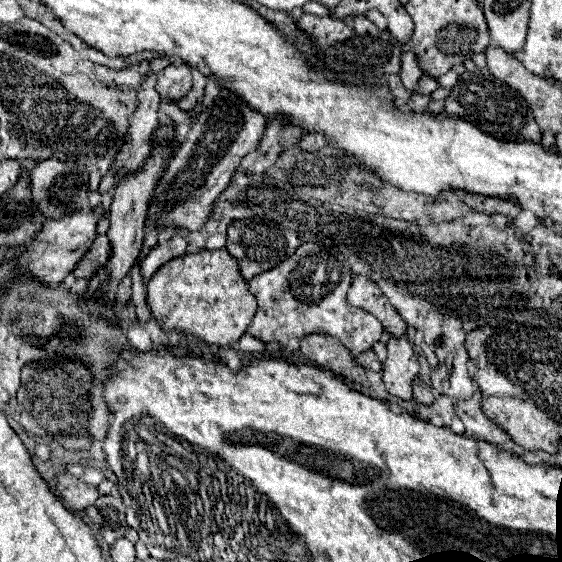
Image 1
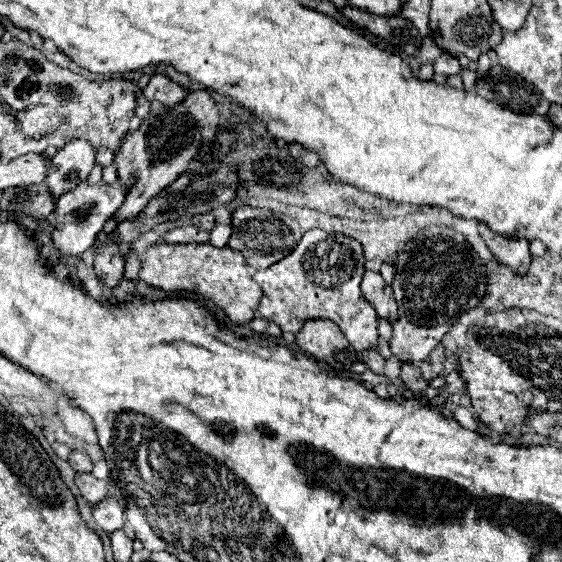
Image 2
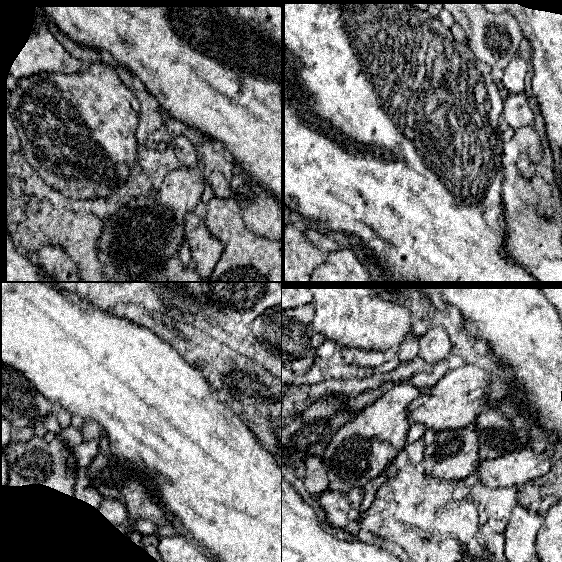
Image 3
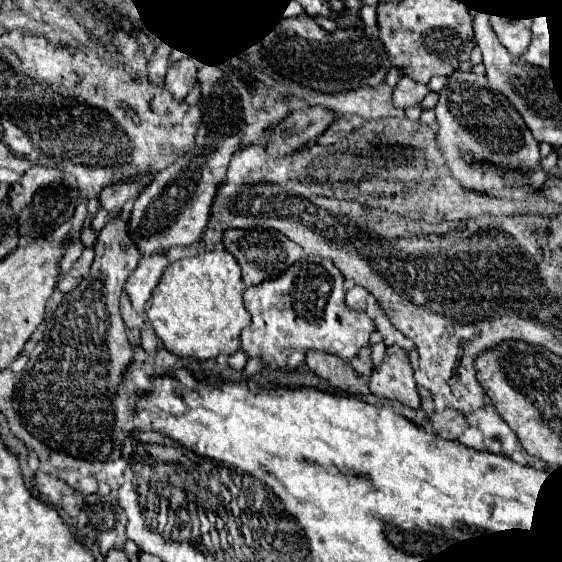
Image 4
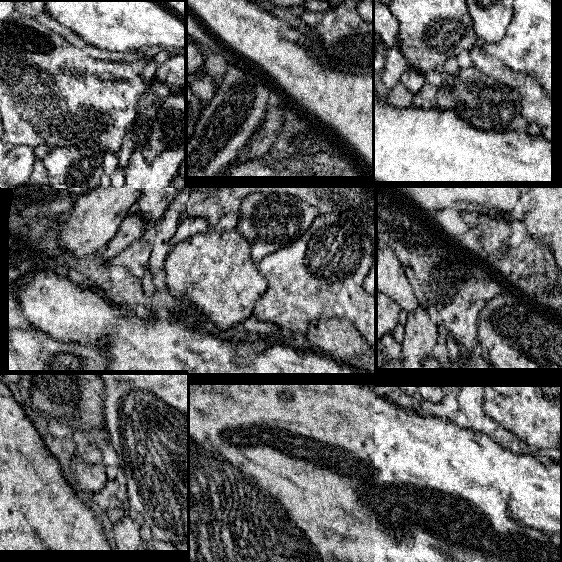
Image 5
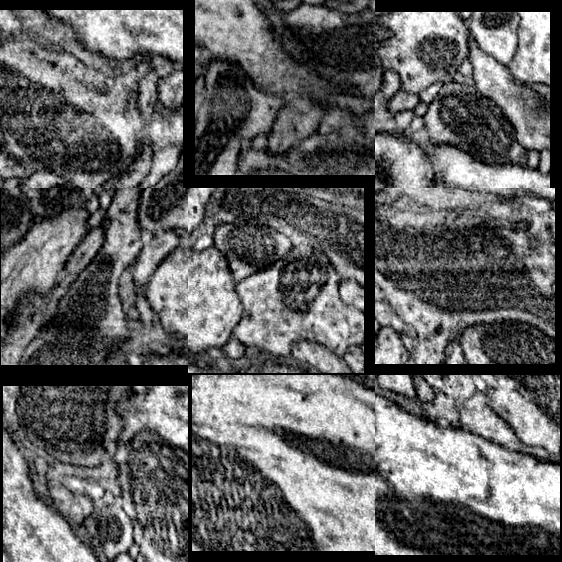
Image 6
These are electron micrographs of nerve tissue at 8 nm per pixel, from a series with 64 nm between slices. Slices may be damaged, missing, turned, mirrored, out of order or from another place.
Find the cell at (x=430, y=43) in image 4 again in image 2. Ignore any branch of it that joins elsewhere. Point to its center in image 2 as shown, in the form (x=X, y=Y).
(x=462, y=19)

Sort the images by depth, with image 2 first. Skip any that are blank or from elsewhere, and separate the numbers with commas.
2, 3, 5, 1, 6, 4

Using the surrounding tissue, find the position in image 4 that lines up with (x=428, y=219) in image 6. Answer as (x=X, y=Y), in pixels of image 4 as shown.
(x=436, y=230)

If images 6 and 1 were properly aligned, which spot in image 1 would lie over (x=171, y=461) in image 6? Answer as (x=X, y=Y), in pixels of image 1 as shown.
(x=169, y=451)

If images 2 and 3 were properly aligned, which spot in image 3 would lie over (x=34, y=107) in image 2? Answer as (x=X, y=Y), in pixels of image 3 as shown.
(x=461, y=538)

